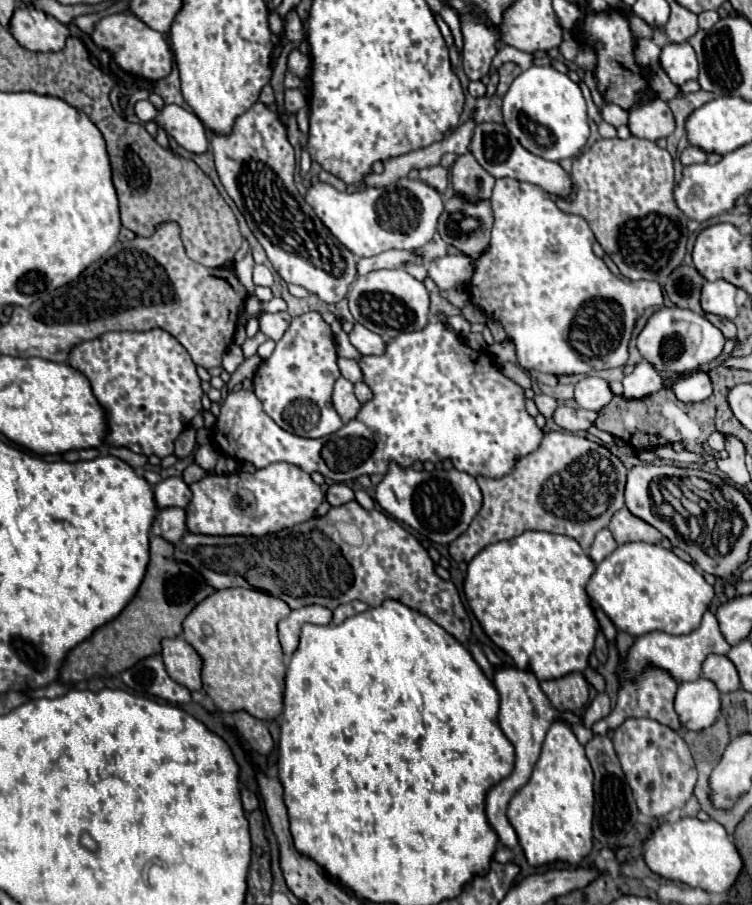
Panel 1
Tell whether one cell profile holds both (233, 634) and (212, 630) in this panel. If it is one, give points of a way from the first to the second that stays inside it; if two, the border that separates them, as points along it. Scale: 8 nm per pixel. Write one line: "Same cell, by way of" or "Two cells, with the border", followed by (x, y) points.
Same cell, by way of (222, 629)

